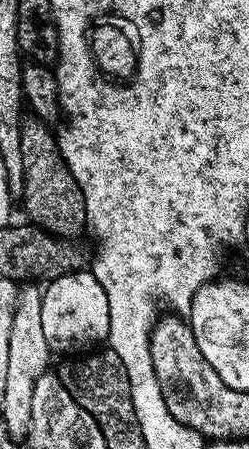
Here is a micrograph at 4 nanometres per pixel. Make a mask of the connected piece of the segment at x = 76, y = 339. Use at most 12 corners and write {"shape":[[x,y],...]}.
{"shape":[[92,272],[65,274],[42,293],[52,353],[106,341],[109,298]]}

